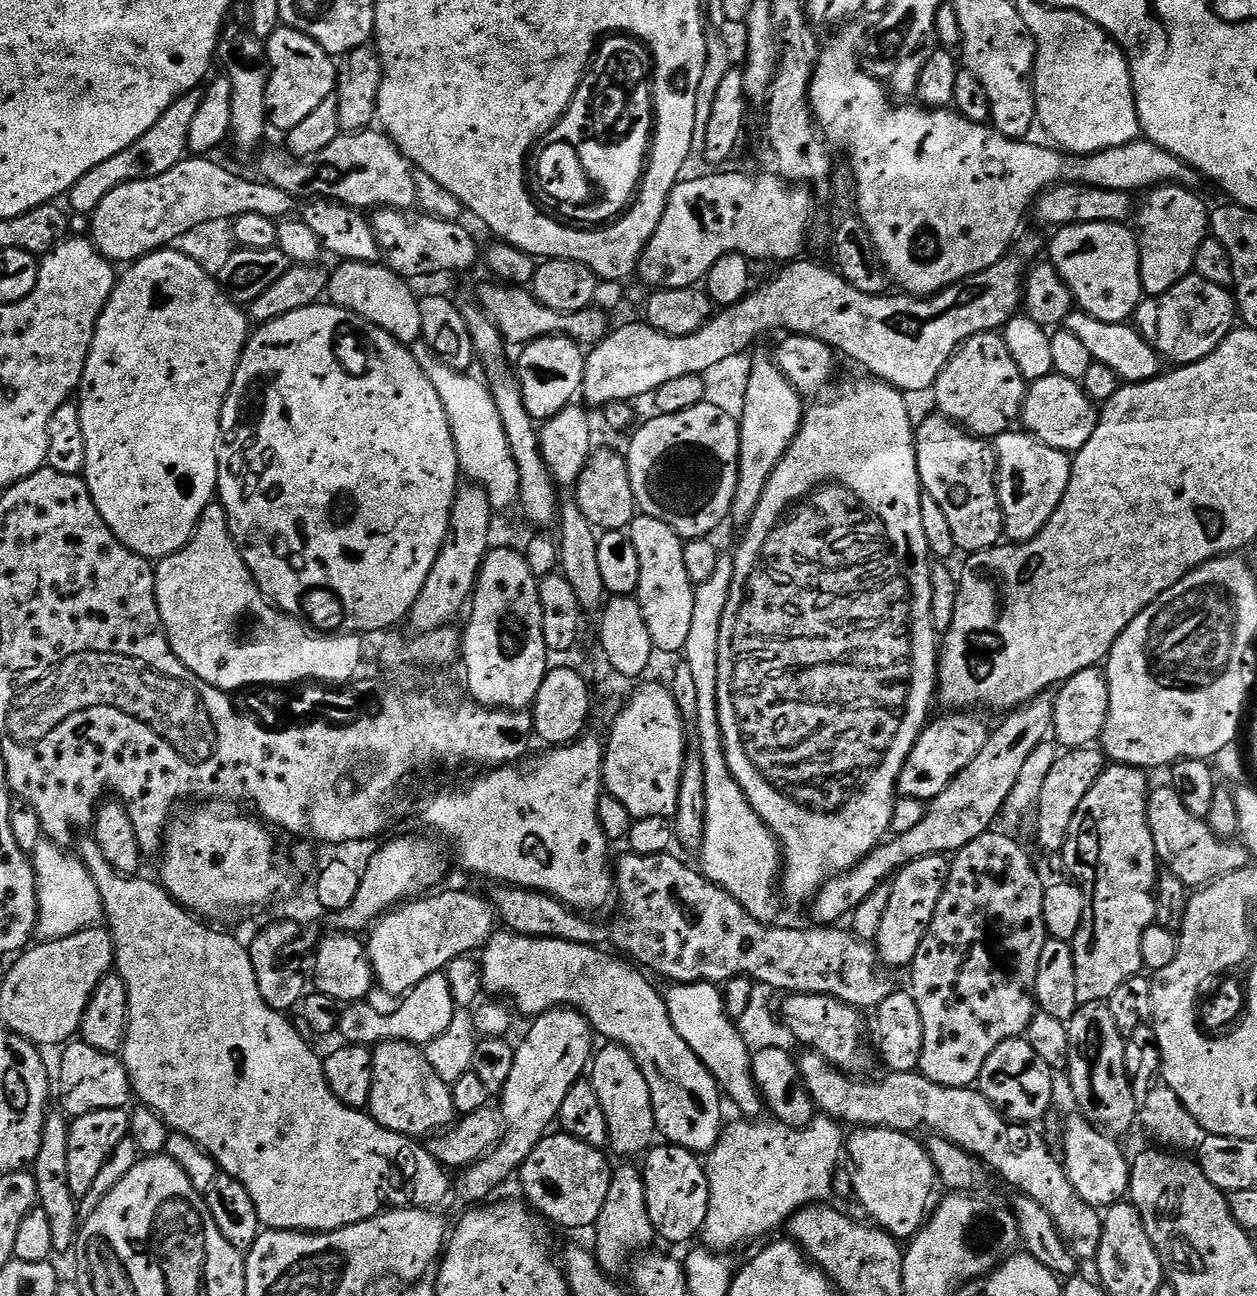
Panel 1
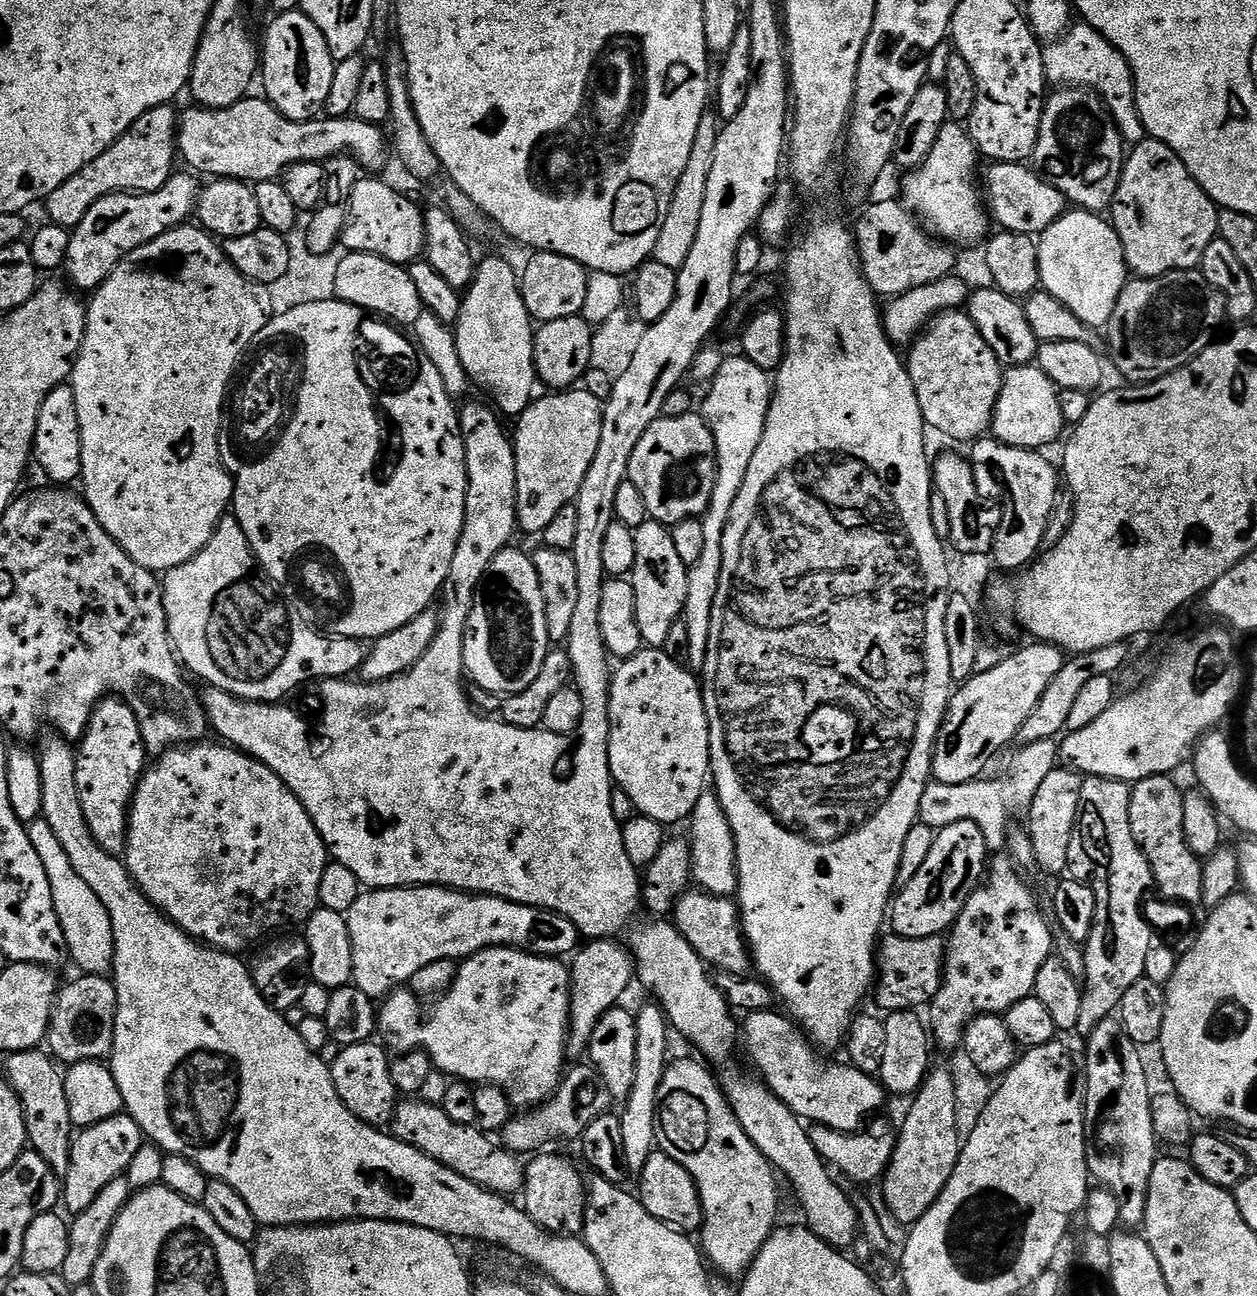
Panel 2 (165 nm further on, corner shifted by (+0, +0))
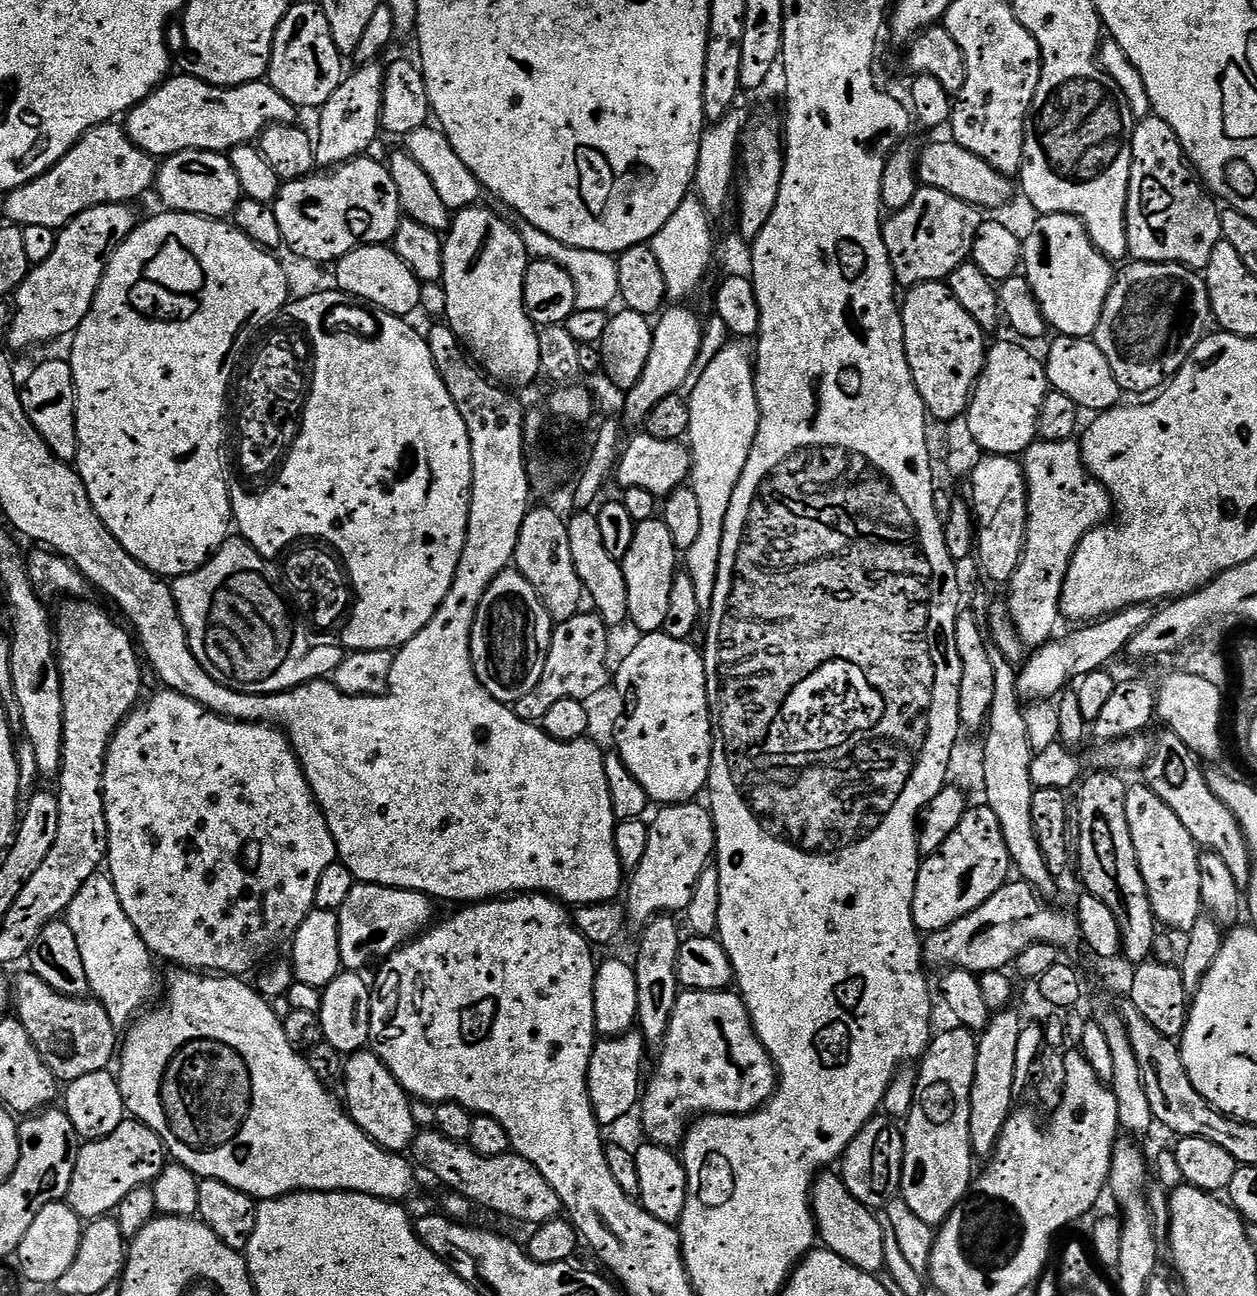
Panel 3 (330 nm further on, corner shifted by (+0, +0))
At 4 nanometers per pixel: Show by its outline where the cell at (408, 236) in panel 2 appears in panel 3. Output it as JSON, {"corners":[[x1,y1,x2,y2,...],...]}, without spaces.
{"corners":[[368,159,349,160,347,164,323,174,281,183,274,207,278,214,278,226,282,229,283,247,288,248,291,255,310,258,319,264,332,264,356,248,363,248,366,244,387,245,394,238,402,219,398,186,394,186,394,178,381,161,379,164]]}

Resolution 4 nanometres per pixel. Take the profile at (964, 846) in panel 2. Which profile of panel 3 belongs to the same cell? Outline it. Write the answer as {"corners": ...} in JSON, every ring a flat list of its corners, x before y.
{"corners":[[987,806,969,807,954,834,933,856,923,857,914,886,912,921,917,932,937,932,970,914,1009,879,1010,861,998,817]]}

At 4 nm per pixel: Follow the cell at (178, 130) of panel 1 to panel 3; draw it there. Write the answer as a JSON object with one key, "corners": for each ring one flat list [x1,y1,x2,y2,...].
{"corners":[[119,123,91,128,46,174,3,197,4,212,13,225,31,228,65,228,78,214,103,204,136,202,143,192,151,193,156,182,157,161,128,137]]}

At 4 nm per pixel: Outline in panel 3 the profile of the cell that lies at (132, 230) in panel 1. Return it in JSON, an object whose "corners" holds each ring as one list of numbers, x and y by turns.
{"corners":[[128,204,94,206,59,229,57,236,60,237,48,260,42,261,37,268,35,265,14,293,16,313,8,328,7,345,13,353,24,352,31,344,48,344,63,336,71,337,78,326,82,326,86,314,90,314,90,306,98,294,110,258,136,228,138,217,132,208,135,207]]}

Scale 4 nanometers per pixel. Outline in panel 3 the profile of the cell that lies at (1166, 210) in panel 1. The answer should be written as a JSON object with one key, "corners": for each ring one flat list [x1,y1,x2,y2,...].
{"corners":[[1150,114,1145,120,1136,120,1132,130,1130,186,1126,202,1128,256,1132,260,1183,264,1185,268,1202,270,1210,262,1210,254,1214,254,1214,246,1218,246,1222,238,1220,213,1217,201,1205,191,1201,181,1194,175,1174,130,1170,130,1170,126,1166,126,1166,122,1162,122,1162,118,1154,114]]}

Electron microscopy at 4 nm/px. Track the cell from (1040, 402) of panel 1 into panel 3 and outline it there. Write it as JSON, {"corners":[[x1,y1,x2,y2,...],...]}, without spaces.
{"corners":[[1000,340,987,349,984,358,984,369,972,390,972,398,968,402,966,413,966,428,972,435,972,440,981,453,989,456,1019,457,1028,451,1028,447,1037,439,1036,423,1038,410,1042,410,1042,402,1050,391,1048,375,1044,369,1041,357,1031,356,1025,345,1020,342,1011,344,1008,340]]}

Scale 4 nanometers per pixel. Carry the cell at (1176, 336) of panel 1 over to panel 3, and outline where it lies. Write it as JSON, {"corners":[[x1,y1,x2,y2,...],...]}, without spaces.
{"corners":[[1132,260,1131,262,1125,263,1124,266,1125,268,1121,272,1119,269,1113,275,1110,294,1106,298,1106,306,1102,306,1102,318,1096,327,1094,339,1098,350,1102,350,1102,354,1106,354,1106,362,1110,362,1110,370,1114,370,1114,378,1118,378,1118,386,1120,387,1121,393,1148,392,1147,394,1152,394,1167,385,1168,381,1184,365,1186,358,1190,358,1190,354,1198,346,1198,342,1202,342,1205,336,1209,335,1210,327,1208,328,1208,324,1211,325,1213,319,1210,298,1208,297,1208,287,1206,286,1203,275,1199,271,1185,268,1183,264,1155,264,1154,262,1146,262,1145,260]]}

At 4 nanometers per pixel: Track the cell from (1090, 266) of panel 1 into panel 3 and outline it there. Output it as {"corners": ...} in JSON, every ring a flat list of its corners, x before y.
{"corners":[[1054,214,1041,215,1040,220,1022,240,1022,272,1036,296,1038,306,1042,310,1049,329,1061,336,1086,336,1095,333,1098,322,1102,318,1102,306,1106,306,1106,298,1110,294,1110,286,1114,275,1113,261,1106,259,1096,249,1083,222,1077,216]]}

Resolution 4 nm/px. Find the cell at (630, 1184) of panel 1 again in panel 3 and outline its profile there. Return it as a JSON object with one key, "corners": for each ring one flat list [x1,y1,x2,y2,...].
{"corners":[[661,914,650,923,643,925,640,945,636,948,636,981,638,982,638,1014,636,1024,648,1046,659,1046,664,1043,670,1018,674,1014,676,1000,681,994,680,980,676,977,676,959,680,949,682,933,676,925,677,917,672,914]]}

